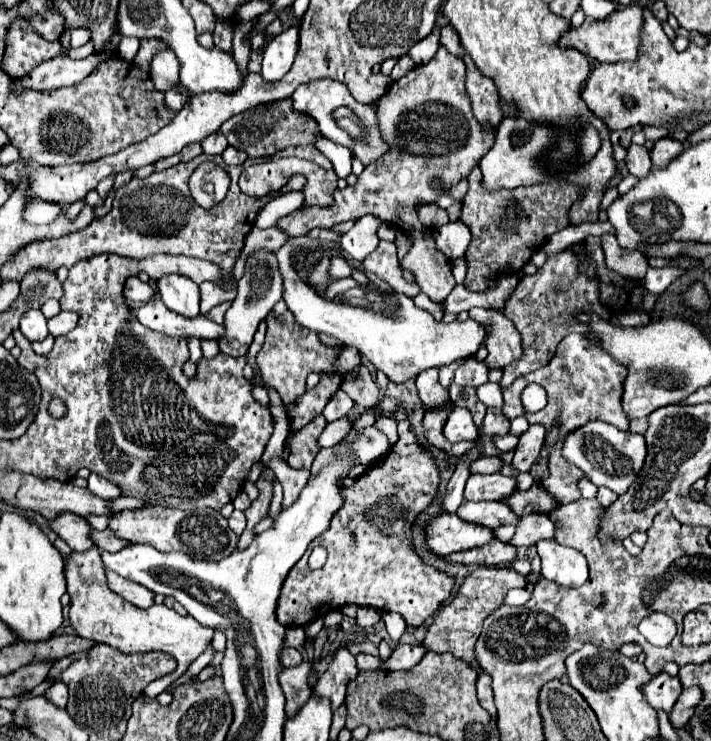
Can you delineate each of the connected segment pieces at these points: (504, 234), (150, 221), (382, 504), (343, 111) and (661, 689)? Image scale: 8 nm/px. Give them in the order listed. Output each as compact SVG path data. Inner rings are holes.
M475 166L469 180L469 192L463 198L461 220L471 228L473 240L467 248L467 278L463 286L471 292L487 290L487 276L491 274L509 274L521 270L531 254L543 246L545 238L567 228L567 210L573 200L579 198L579 188L567 182L545 180L539 186L521 186L515 190L489 192L481 186L481 172Z
M201 154L191 162L171 166L167 170L155 172L149 178L133 178L125 186L121 186L115 194L113 208L107 212L101 220L95 220L95 224L89 224L87 228L79 232L71 232L63 238L53 238L53 240L41 240L33 242L27 248L23 248L11 262L7 262L1 270L3 280L23 280L31 268L55 268L59 270L61 266L73 268L79 260L89 260L91 256L97 254L119 254L125 258L135 258L143 260L153 254L183 254L191 258L201 258L217 264L223 272L221 280L215 282L223 290L231 290L235 286L233 280L233 266L239 260L239 254L243 250L243 242L247 232L253 228L255 218L259 210L275 196L277 192L263 200L251 198L241 192L237 180L241 172L255 164L259 159L247 158L241 166L231 166L229 176L231 176L231 186L227 196L215 204L213 208L201 208L195 204L189 192L189 176L191 172L201 164L201 162L215 162L223 166L221 156L207 156Z
M409 420L399 422L399 442L383 456L383 460L375 460L375 464L367 466L367 470L347 488L343 488L343 508L331 518L331 526L323 536L317 536L305 556L291 568L287 580L283 582L277 618L285 626L305 626L313 620L313 616L323 618L325 612L343 608L347 604L355 606L371 606L377 610L391 610L403 616L409 626L421 626L433 612L451 596L455 588L455 578L447 572L425 564L415 550L413 544L413 520L419 514L425 514L429 504L433 502L439 490L439 468L435 464L433 454L419 442L415 432L411 430ZM315 546L323 546L329 552L329 558L321 570L311 570L307 558Z
M323 78L315 82L311 80L307 84L301 84L291 98L293 98L295 110L307 112L319 122L323 136L327 136L335 144L349 148L365 166L379 160L383 154L389 152L389 144L383 140L379 132L375 102L359 104L355 98L351 98L351 92L345 84L339 84L337 80L331 80L331 78Z
M661 672L657 676L653 676L647 684L643 684L643 694L647 698L647 702L655 708L655 710L663 710L663 712L671 712L673 704L677 702L679 694L681 694L681 682L677 676L669 676L667 672Z

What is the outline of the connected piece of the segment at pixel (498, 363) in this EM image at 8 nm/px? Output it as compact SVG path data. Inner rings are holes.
M471 308L469 316L487 324L487 366L503 368L521 356L521 336L515 332L511 320L503 316L503 312L487 312L487 308Z

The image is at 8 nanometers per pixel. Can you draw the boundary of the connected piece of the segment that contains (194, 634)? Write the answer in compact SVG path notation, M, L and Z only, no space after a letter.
M91 548L87 552L73 552L65 562L65 578L67 592L71 596L69 622L79 636L95 640L99 644L109 644L125 654L161 651L171 654L177 660L175 672L151 682L145 688L144 694L150 698L156 698L179 676L183 676L189 664L197 656L201 656L213 640L215 630L199 624L193 616L179 616L173 608L167 608L165 604L155 604L147 610L139 610L127 600L123 600L119 594L111 592L111 588L107 586L99 548Z

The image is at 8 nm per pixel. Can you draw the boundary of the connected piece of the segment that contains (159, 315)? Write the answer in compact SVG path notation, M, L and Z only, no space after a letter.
M161 300L141 306L135 310L135 316L143 326L167 336L219 338L225 335L223 325L216 324L201 314L193 319L183 318L177 312L171 312Z

